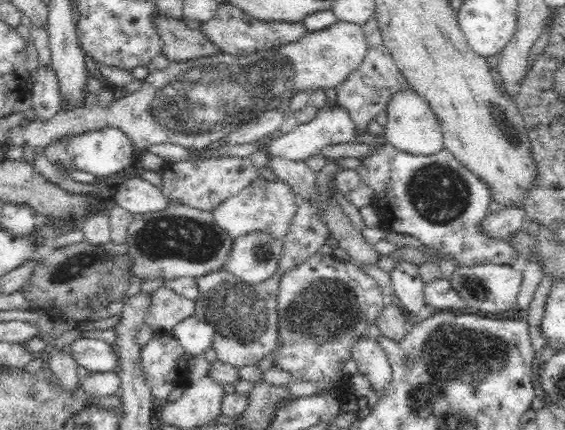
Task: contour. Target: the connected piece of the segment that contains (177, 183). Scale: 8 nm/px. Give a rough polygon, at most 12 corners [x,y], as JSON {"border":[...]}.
{"border":[[249,158],[170,164],[160,190],[212,212],[259,178]]}

